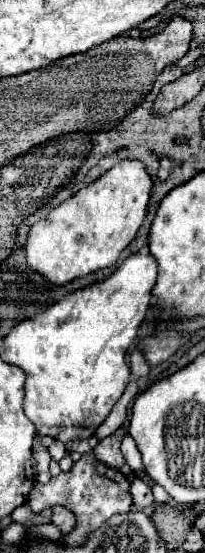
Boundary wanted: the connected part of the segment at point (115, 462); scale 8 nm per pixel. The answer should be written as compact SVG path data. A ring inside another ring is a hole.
M123 424L113 436L101 440L101 442L95 446L93 454L95 454L95 458L97 458L101 464L119 470L121 474L125 474L127 480L133 480L135 476L133 476L131 468L125 464L125 460L123 460L123 456L121 456L121 450L119 450L119 446L121 446L121 438L123 438L125 430L127 430L127 424Z

